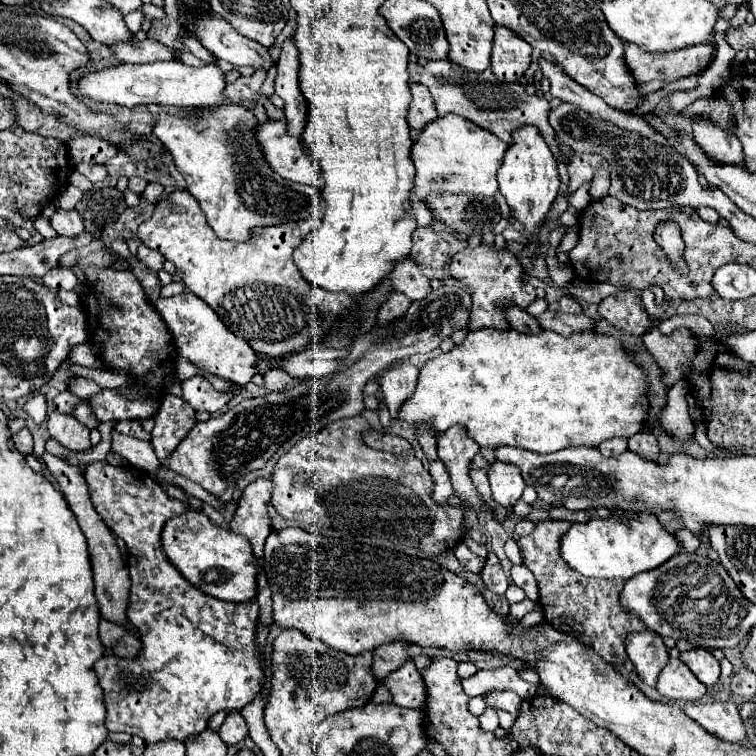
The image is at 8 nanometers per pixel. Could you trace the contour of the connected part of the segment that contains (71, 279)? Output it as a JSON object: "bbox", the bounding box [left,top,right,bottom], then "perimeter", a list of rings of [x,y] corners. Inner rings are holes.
{"bbox":[42,267,76,291],"perimeter":[[[56,267],[42,277],[42,283],[54,291],[72,291],[76,287],[76,275],[68,267]]]}

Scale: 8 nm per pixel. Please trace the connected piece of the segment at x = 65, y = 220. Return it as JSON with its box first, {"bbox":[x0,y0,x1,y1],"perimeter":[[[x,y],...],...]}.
{"bbox":[52,209,84,237],"perimeter":[[[56,209],[54,217],[52,217],[52,227],[56,229],[58,235],[66,235],[66,237],[78,237],[84,233],[84,221],[78,213],[74,211],[62,211]]]}

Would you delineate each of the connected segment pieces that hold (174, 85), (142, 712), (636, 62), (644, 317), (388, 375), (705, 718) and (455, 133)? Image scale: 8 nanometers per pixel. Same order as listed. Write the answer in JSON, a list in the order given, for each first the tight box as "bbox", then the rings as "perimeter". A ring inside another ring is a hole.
[{"bbox":[78,37,226,107],"perimeter":[[[194,37],[182,39],[186,49],[190,49],[198,59],[206,61],[204,67],[188,67],[182,61],[158,61],[148,65],[118,65],[112,69],[104,69],[98,73],[88,73],[80,79],[78,89],[82,95],[100,101],[100,103],[118,103],[124,107],[136,107],[142,103],[158,103],[158,105],[222,105],[226,101],[224,97],[224,73],[212,63],[214,57],[206,49],[202,49],[200,41]]]},{"bbox":[86,461,264,743],"perimeter":[[[106,461],[90,463],[86,469],[86,483],[90,499],[104,523],[126,541],[130,557],[128,569],[132,579],[132,593],[128,605],[128,619],[140,631],[142,651],[136,659],[128,661],[116,655],[102,657],[94,671],[100,679],[106,705],[108,731],[122,731],[140,735],[146,743],[178,739],[186,741],[206,729],[210,715],[218,711],[240,711],[260,693],[264,683],[264,667],[256,647],[258,603],[228,603],[210,597],[194,585],[168,561],[162,549],[162,527],[168,519],[184,513],[184,503],[172,499],[144,469],[138,467],[112,467]]]},{"bbox":[624,41,714,83],"perimeter":[[[714,41],[692,45],[692,49],[680,49],[676,53],[644,53],[636,49],[636,45],[626,45],[624,57],[628,61],[628,69],[640,83],[648,83],[654,79],[678,81],[682,77],[702,73],[714,57]]]},{"bbox":[598,289,651,335],"perimeter":[[[638,289],[618,291],[598,303],[598,313],[612,325],[632,335],[642,335],[650,329],[651,321],[641,299]]]},{"bbox":[380,363,418,419],"perimeter":[[[410,363],[394,365],[394,369],[386,371],[380,379],[380,389],[386,399],[386,407],[392,415],[392,419],[398,419],[400,407],[406,403],[406,399],[412,397],[418,381],[418,369]]]},{"bbox":[684,703,746,743],"perimeter":[[[686,703],[684,713],[722,741],[742,743],[746,739],[744,721],[736,703]]]},{"bbox":[412,115,508,199],"perimeter":[[[444,115],[428,123],[418,141],[412,145],[412,161],[416,167],[414,193],[426,199],[432,193],[472,193],[494,195],[498,191],[496,173],[502,165],[508,143],[500,141],[494,133],[474,125],[462,115]]]}]

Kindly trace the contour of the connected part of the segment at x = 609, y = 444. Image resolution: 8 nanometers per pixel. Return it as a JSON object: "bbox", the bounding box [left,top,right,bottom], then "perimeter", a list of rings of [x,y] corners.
{"bbox":[600,437,628,457],"perimeter":[[[616,437],[616,439],[608,439],[604,443],[600,443],[600,453],[604,453],[604,457],[616,457],[620,453],[624,453],[628,449],[626,439],[624,437]]]}

